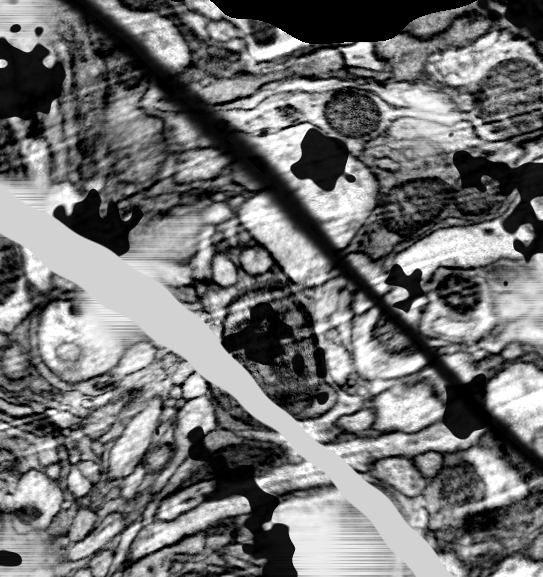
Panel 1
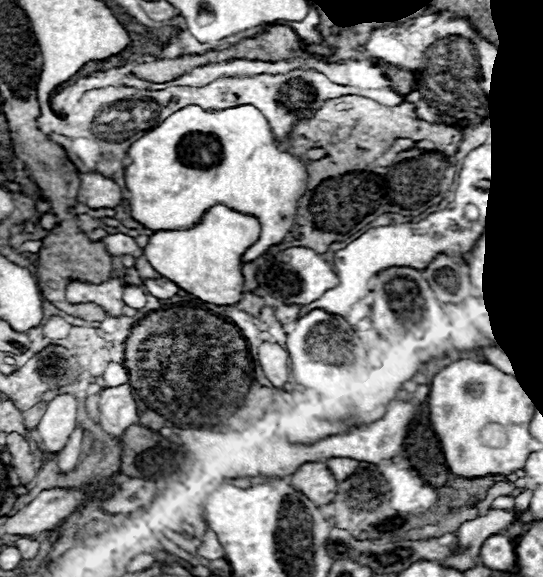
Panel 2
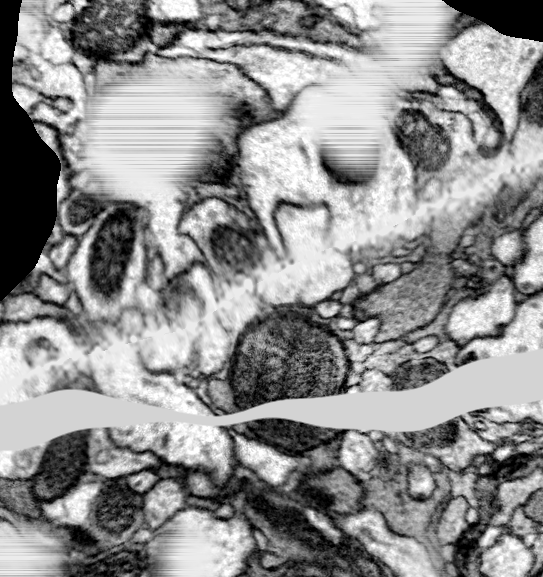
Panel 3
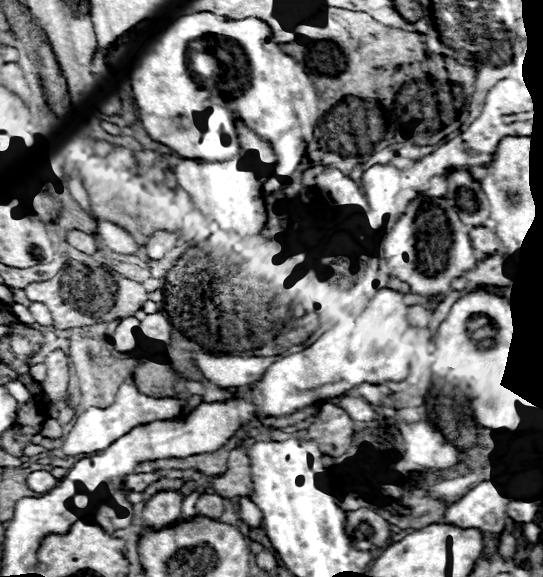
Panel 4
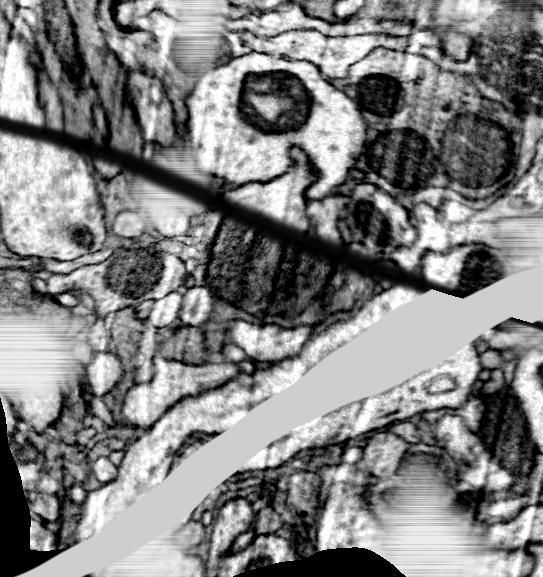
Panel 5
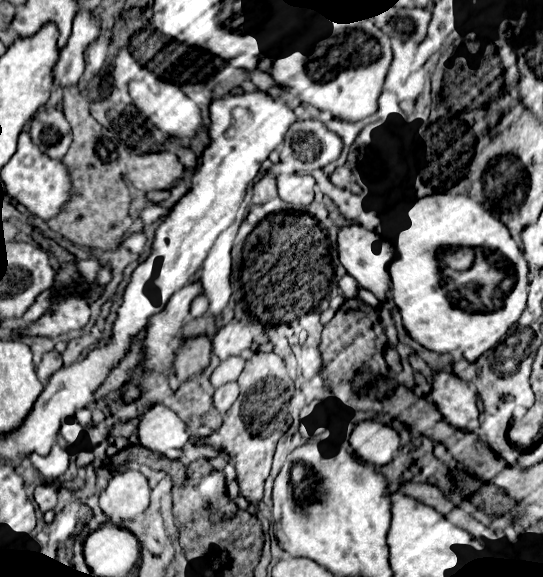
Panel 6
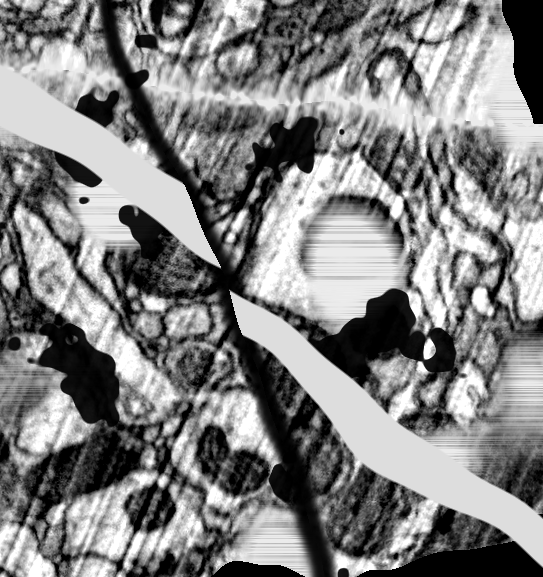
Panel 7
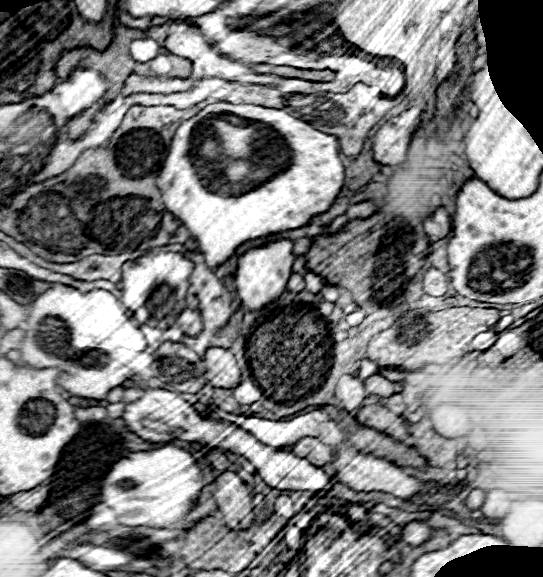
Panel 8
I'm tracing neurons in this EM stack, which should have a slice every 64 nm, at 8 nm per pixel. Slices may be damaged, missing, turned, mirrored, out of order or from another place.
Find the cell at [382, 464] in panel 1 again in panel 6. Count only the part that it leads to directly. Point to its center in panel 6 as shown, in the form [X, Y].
[152, 171]

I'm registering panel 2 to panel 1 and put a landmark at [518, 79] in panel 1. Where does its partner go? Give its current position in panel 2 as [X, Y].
[465, 53]

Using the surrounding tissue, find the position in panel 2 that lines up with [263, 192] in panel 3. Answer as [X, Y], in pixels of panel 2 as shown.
[269, 219]

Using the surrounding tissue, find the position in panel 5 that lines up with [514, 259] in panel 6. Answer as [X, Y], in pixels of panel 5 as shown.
[304, 74]

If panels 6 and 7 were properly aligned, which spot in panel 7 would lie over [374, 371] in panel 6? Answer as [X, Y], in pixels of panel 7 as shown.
[255, 119]

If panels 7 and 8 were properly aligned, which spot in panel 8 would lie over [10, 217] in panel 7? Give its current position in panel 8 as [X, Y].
[332, 500]

